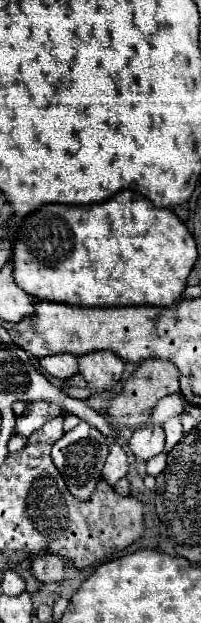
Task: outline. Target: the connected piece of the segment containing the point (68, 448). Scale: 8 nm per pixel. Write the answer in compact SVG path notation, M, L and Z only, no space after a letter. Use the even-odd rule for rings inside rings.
M81 421L75 429L71 429L69 433L65 433L53 445L53 451L51 451L55 467L63 475L63 479L65 479L71 495L77 497L79 501L87 501L91 497L91 493L95 491L97 483L101 481L101 469L105 465L107 455L109 455L107 437L103 433L99 433L95 427L91 427L89 423L85 423L85 421Z

